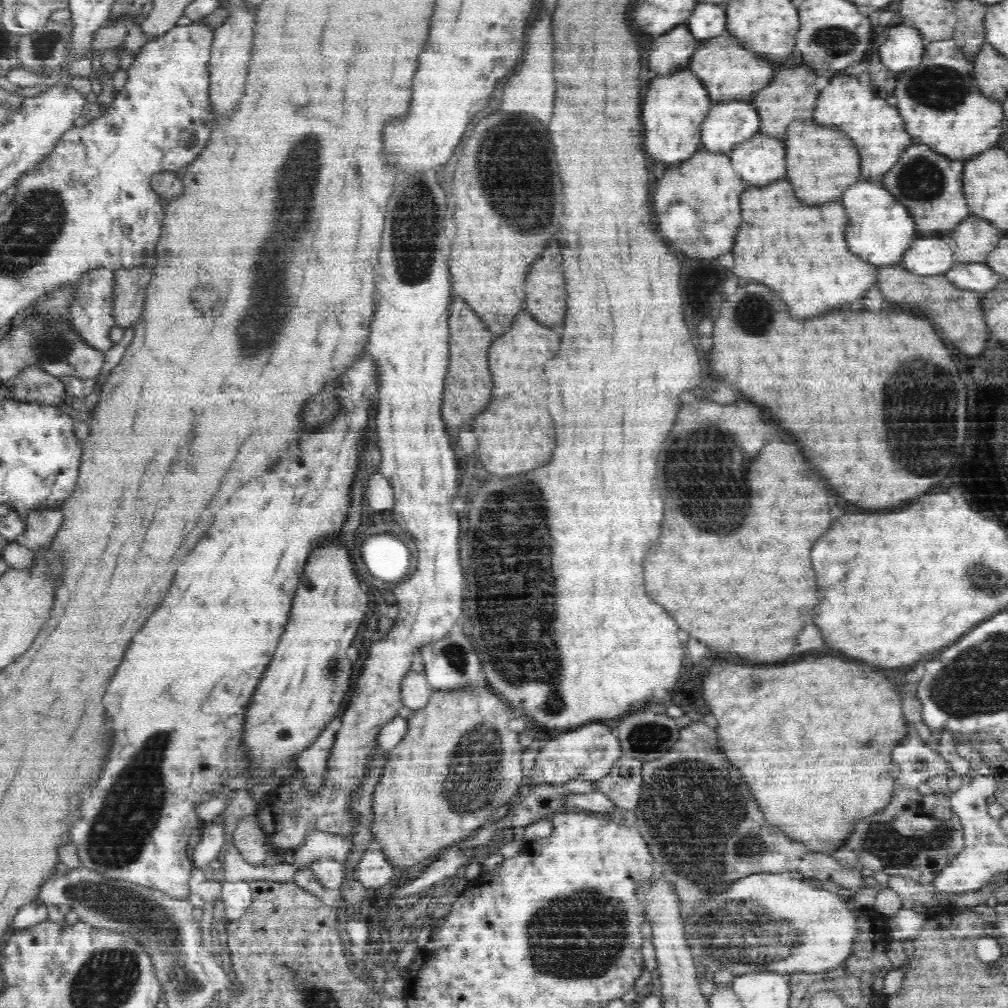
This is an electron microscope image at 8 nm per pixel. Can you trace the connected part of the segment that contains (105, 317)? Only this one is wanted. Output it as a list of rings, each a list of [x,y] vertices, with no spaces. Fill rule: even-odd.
[[[90,268],[86,271],[80,280],[78,280],[78,290],[75,292],[74,301],[70,304],[68,310],[68,319],[76,333],[88,345],[105,353],[113,346],[109,334],[111,328],[115,325],[115,319],[112,315],[114,308],[114,271],[108,268]]]

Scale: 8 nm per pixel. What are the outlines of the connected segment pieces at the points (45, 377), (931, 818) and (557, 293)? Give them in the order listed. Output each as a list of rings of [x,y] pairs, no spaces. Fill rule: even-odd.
[[[42,366],[25,367],[14,381],[7,383],[13,391],[14,399],[20,402],[37,402],[57,407],[68,395],[63,382],[48,374]]]
[[[898,786],[893,792],[890,804],[884,810],[855,822],[854,829],[842,848],[847,847],[856,853],[857,866],[865,874],[885,872],[889,876],[911,878],[930,887],[936,875],[953,857],[964,850],[964,846],[962,823],[947,803],[946,797],[940,798],[936,793],[922,795],[917,789]]]
[[[552,244],[544,254],[532,264],[526,280],[526,312],[530,312],[540,324],[556,326],[564,322],[566,298],[562,282],[562,254],[556,244]]]

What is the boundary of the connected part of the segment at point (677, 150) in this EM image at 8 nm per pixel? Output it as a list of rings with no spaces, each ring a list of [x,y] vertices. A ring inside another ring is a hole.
[[[682,71],[674,75],[656,76],[646,92],[642,106],[642,122],[646,126],[644,150],[652,160],[666,164],[682,162],[701,149],[701,128],[711,102],[706,89],[694,73]]]

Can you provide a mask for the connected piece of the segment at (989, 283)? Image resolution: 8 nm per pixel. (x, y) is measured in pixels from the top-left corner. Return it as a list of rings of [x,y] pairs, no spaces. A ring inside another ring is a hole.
[[[986,262],[958,263],[945,272],[946,278],[958,288],[974,290],[979,294],[996,288],[1002,276],[996,274]]]

